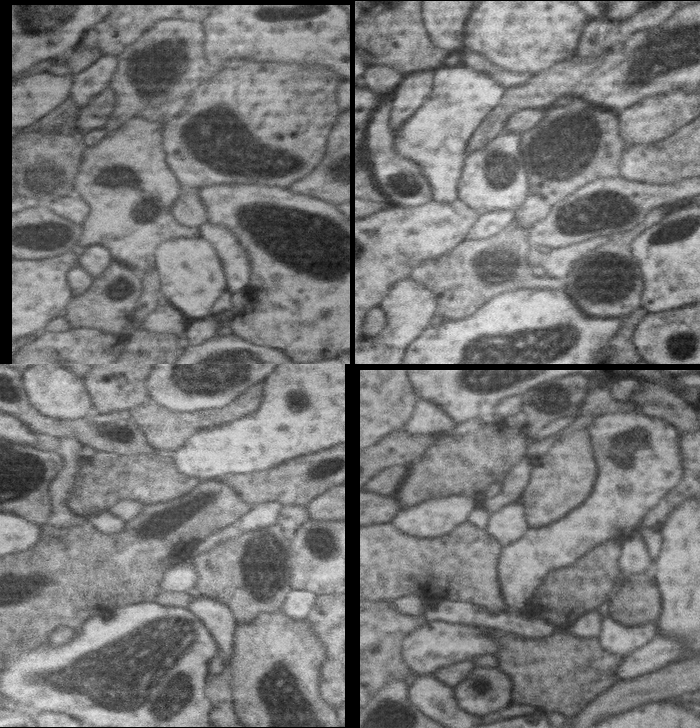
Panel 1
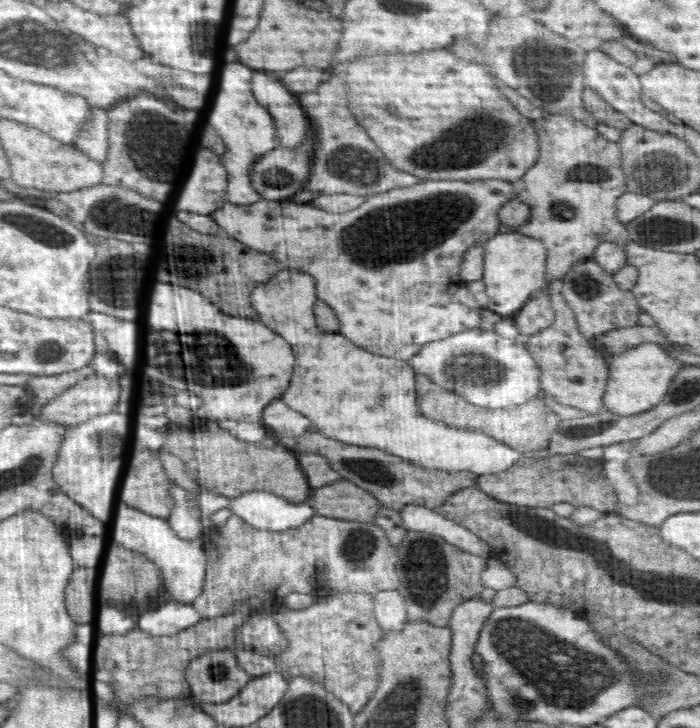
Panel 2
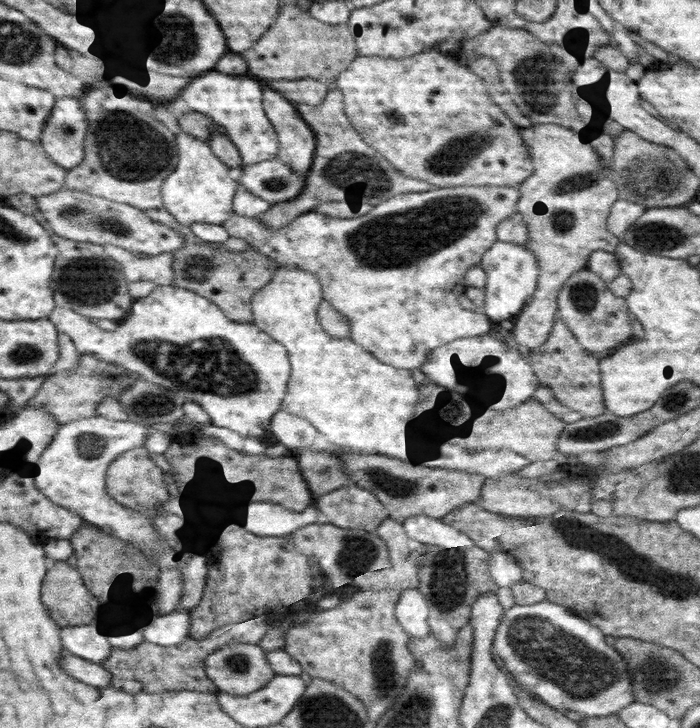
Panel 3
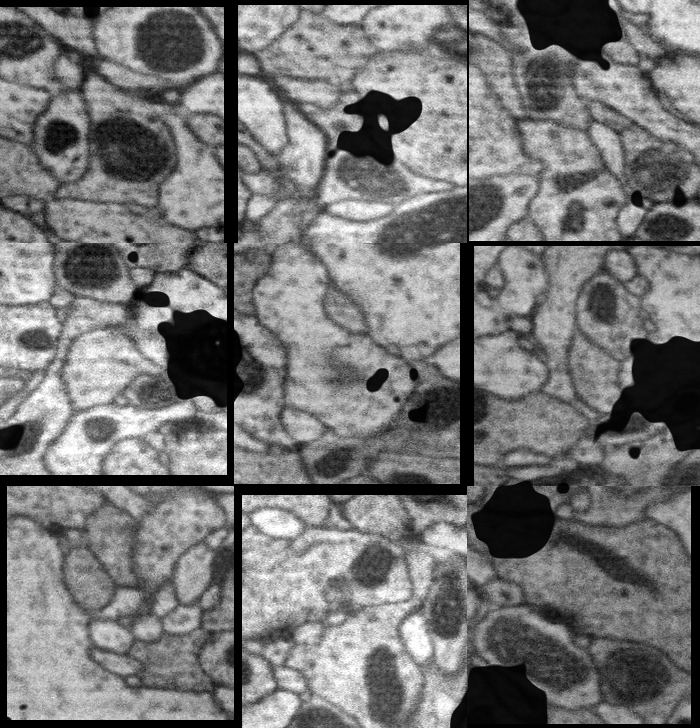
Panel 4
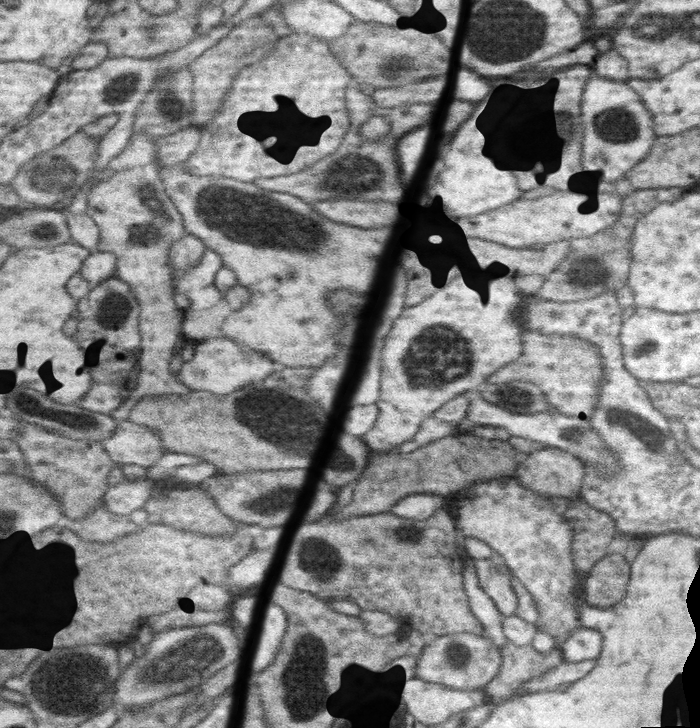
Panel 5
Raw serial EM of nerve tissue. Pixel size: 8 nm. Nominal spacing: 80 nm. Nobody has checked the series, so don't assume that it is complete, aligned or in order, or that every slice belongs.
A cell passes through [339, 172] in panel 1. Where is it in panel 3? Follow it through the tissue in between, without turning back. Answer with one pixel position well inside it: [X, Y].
[345, 170]

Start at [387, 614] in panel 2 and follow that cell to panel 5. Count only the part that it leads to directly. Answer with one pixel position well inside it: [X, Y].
[271, 623]

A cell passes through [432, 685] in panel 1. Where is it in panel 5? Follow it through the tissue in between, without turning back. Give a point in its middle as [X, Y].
[431, 704]

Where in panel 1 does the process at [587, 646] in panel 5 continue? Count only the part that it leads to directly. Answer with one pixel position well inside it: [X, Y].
[615, 638]

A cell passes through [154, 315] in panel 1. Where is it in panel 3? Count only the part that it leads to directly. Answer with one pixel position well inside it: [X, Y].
[566, 202]

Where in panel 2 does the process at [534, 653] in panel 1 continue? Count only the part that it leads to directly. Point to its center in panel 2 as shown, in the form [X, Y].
[138, 665]

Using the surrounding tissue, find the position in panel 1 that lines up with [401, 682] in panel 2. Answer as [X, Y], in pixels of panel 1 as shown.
[286, 682]

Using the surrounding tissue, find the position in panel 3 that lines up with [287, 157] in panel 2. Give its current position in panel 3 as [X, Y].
[292, 165]

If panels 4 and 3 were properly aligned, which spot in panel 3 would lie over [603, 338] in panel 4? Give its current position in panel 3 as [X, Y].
[586, 340]

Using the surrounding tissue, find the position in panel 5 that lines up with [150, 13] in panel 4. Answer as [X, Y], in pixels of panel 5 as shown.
[522, 1]

